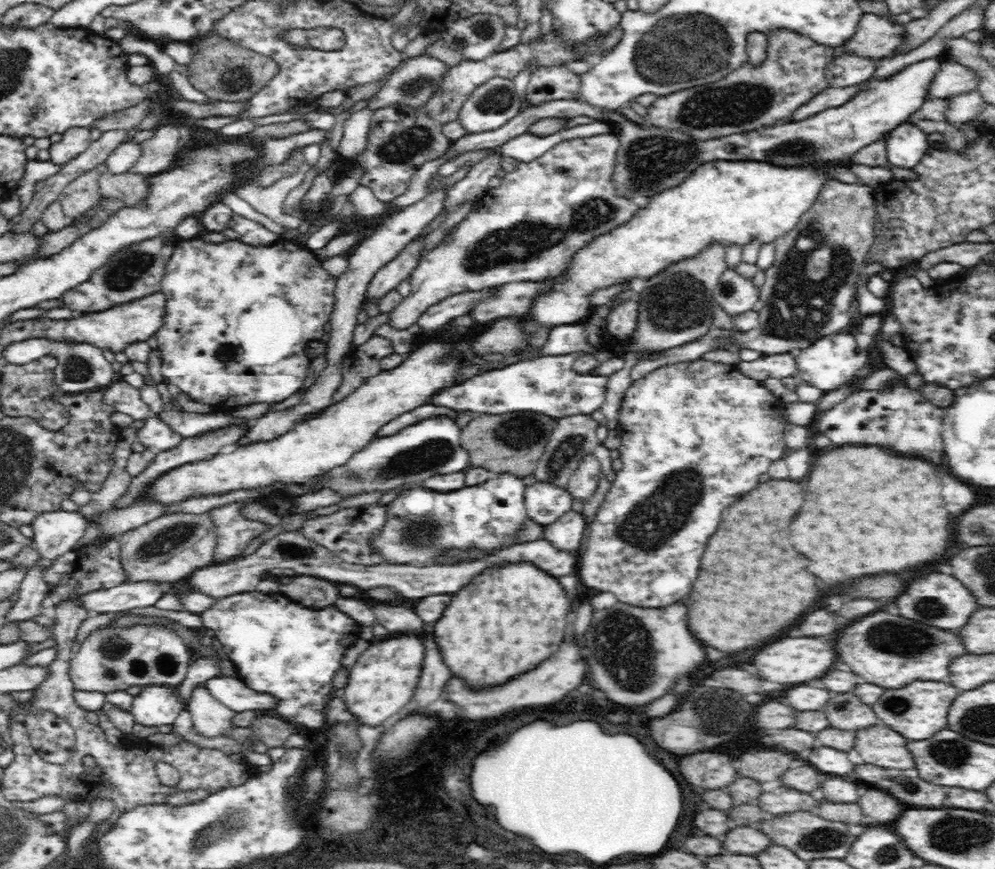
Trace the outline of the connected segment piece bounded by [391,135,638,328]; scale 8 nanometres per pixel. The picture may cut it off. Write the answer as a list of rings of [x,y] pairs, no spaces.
[[[617,135],[579,136],[560,141],[534,162],[518,163],[513,172],[502,178],[500,187],[485,192],[482,206],[471,210],[443,241],[425,252],[409,278],[411,294],[392,310],[391,325],[408,328],[427,308],[454,294],[481,292],[504,282],[551,279],[563,269],[571,254],[592,237],[630,220],[638,207],[632,200],[616,198],[612,187],[618,145]]]

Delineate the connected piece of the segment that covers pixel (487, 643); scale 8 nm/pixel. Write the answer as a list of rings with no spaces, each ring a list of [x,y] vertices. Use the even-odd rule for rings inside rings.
[[[512,564],[510,568],[486,572],[474,584],[458,592],[458,598],[454,598],[454,602],[448,606],[444,618],[436,622],[432,640],[452,676],[462,680],[462,684],[472,692],[486,692],[538,668],[558,650],[566,634],[568,608],[570,602],[554,578],[542,574],[532,564]]]

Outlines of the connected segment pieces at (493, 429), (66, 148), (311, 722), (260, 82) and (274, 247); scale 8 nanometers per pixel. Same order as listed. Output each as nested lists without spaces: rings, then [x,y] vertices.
[[[507,412],[506,414],[478,414],[461,429],[462,445],[469,450],[471,466],[484,467],[499,474],[512,474],[520,479],[533,476],[538,461],[558,419],[537,412]]]
[[[72,127],[65,130],[57,139],[53,139],[48,152],[48,162],[56,166],[64,166],[69,160],[82,154],[90,143],[90,129],[88,127]]]
[[[244,592],[234,594],[232,596],[227,596],[217,600],[216,604],[208,608],[201,614],[204,626],[214,630],[215,636],[218,638],[218,642],[224,645],[226,653],[228,654],[229,661],[234,662],[236,666],[236,674],[242,682],[250,687],[250,690],[255,690],[256,692],[261,692],[262,694],[267,694],[270,698],[273,698],[274,707],[281,714],[281,718],[286,719],[288,722],[293,722],[310,730],[311,732],[315,730],[320,730],[326,722],[326,706],[330,704],[330,700],[334,698],[334,692],[336,692],[336,684],[334,684],[334,678],[336,678],[336,672],[340,670],[340,658],[342,658],[342,652],[350,646],[356,644],[356,640],[362,638],[362,627],[354,618],[350,618],[346,612],[342,612],[338,606],[330,606],[326,610],[320,610],[320,612],[312,612],[312,610],[306,610],[302,608],[300,604],[294,604],[290,598],[286,596],[278,596],[278,594],[270,594],[270,596],[264,596],[262,592]]]
[[[214,30],[198,36],[194,42],[193,56],[185,72],[188,81],[206,94],[212,102],[238,102],[252,99],[266,86],[266,82],[278,74],[278,67],[270,58],[243,49],[239,45],[215,33]]]
[[[197,237],[180,240],[173,248],[173,254],[167,261],[166,274],[161,281],[161,290],[169,298],[167,324],[158,330],[156,336],[161,358],[161,374],[168,384],[175,384],[192,400],[209,404],[214,411],[220,413],[234,412],[239,406],[248,404],[272,404],[286,400],[296,394],[304,386],[308,378],[308,370],[312,359],[306,355],[306,346],[312,340],[322,340],[327,322],[333,318],[337,306],[338,277],[330,274],[322,266],[320,258],[311,250],[293,240],[276,240],[270,245],[250,245],[240,240],[230,240],[224,243],[209,243]]]

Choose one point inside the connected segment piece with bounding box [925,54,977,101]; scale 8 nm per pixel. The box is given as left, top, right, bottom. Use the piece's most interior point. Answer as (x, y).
(950, 78)

